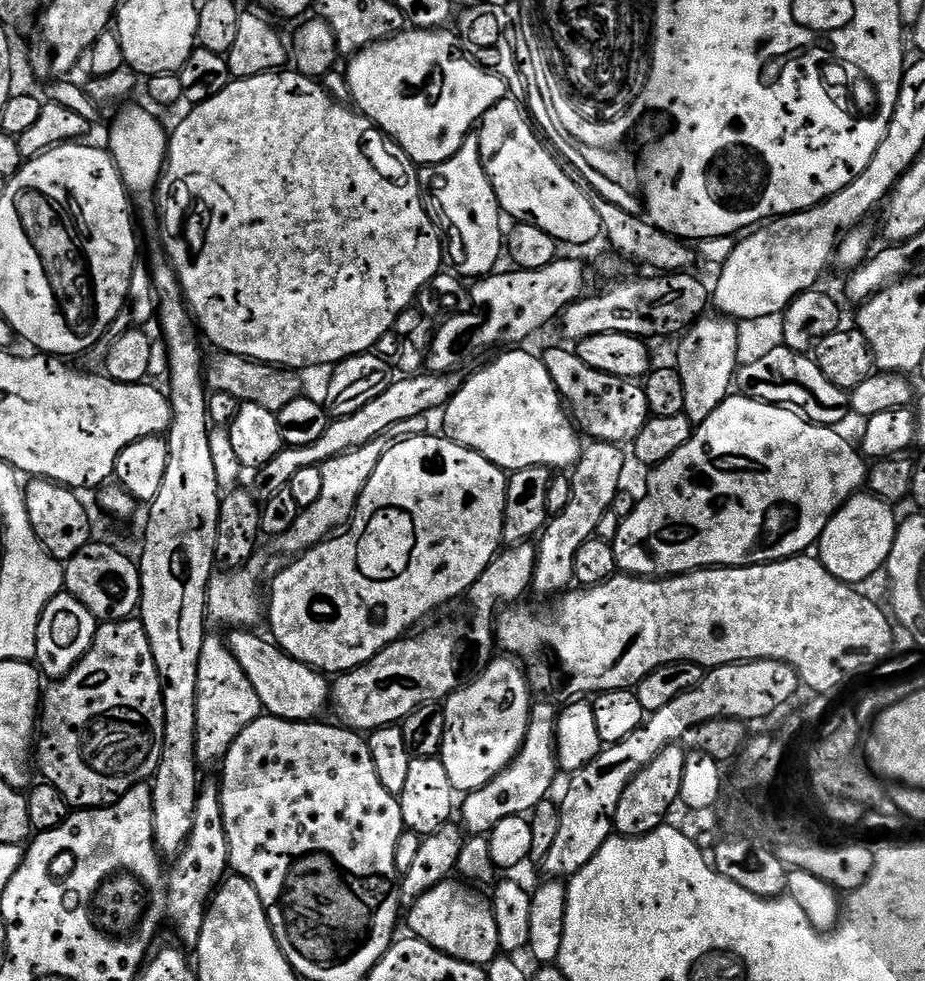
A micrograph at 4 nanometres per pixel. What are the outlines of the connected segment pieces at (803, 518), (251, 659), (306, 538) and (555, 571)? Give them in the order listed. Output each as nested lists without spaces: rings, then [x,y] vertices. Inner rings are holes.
[[[729,394],[706,418],[706,422],[695,425],[690,442],[682,446],[666,462],[657,464],[651,469],[648,480],[648,489],[644,497],[636,501],[633,512],[621,519],[620,529],[616,539],[611,541],[616,559],[616,567],[621,573],[630,576],[643,576],[645,578],[671,578],[682,576],[686,572],[697,572],[699,568],[745,568],[751,564],[773,564],[775,560],[788,560],[791,556],[798,556],[809,551],[808,548],[819,541],[826,530],[830,518],[846,503],[865,487],[869,465],[865,457],[844,436],[839,436],[837,429],[832,426],[814,424],[804,419],[799,412],[790,408],[781,408],[778,404],[767,404],[764,400],[752,400],[748,396]]]
[[[232,630],[227,633],[226,643],[246,678],[250,678],[250,686],[254,686],[254,694],[258,694],[261,709],[267,715],[283,720],[312,722],[323,717],[320,715],[324,707],[327,709],[330,704],[329,677],[323,671],[287,656],[279,644],[268,638],[263,640],[258,633],[256,630]]]
[[[428,416],[406,418],[406,422],[398,422],[398,426],[388,429],[378,439],[366,442],[366,446],[358,446],[354,450],[338,454],[319,465],[322,470],[322,491],[318,493],[318,499],[311,506],[300,510],[294,526],[290,526],[286,534],[275,537],[274,544],[284,552],[299,554],[339,533],[355,514],[362,490],[366,490],[366,482],[370,482],[370,474],[374,474],[378,462],[382,462],[382,454],[386,454],[386,450],[397,444],[399,440],[425,435],[429,431],[428,422],[430,422]]]
[[[592,442],[589,445],[589,448],[587,445],[581,451],[580,461],[575,464],[570,476],[572,481],[570,506],[566,506],[562,514],[551,517],[538,537],[531,591],[537,592],[540,596],[555,597],[573,583],[574,554],[578,554],[582,542],[596,536],[598,521],[602,514],[612,510],[614,498],[622,489],[620,479],[624,476],[625,449],[618,444]]]

